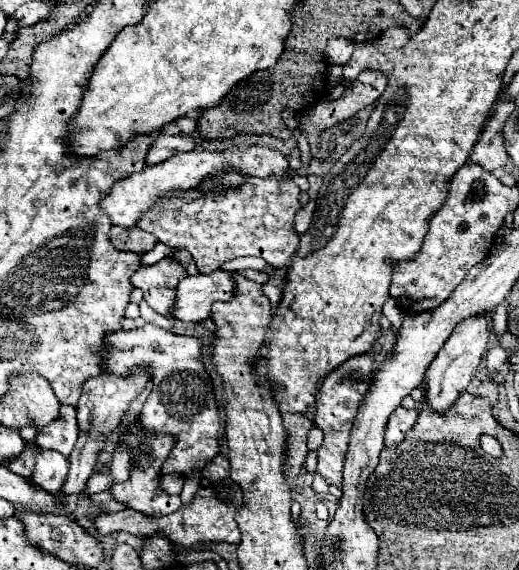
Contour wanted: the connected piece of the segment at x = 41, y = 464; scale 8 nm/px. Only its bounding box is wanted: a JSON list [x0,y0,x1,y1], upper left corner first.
[31,449,69,495]

